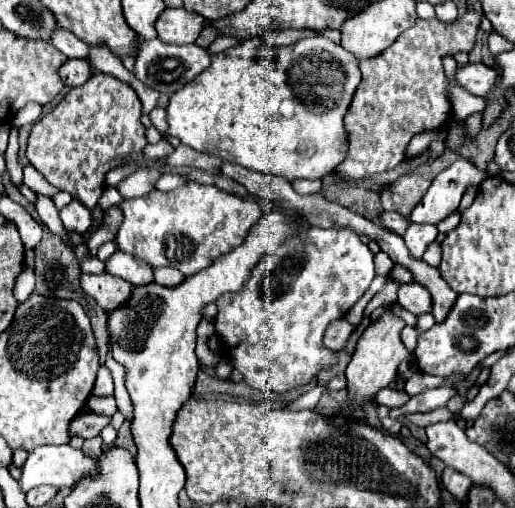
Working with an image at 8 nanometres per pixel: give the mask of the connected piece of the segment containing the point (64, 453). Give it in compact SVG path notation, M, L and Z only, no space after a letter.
M69 444L63 446L39 446L35 450L29 452L27 462L21 468L21 478L19 478L19 486L23 492L37 488L37 486L55 486L55 488L69 488L75 486L85 474L93 472L97 468L97 460L87 456L83 450L71 448Z

